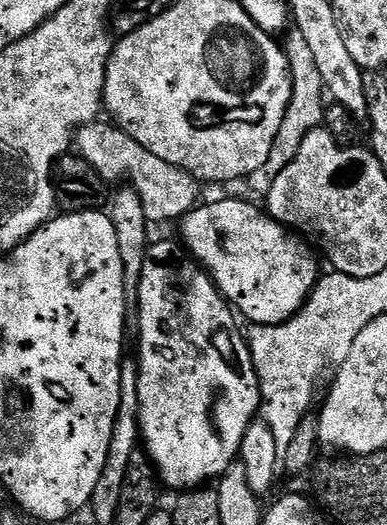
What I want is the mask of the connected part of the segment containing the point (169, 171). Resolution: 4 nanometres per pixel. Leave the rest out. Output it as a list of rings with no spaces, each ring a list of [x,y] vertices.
[[[92,123],[78,126],[73,137],[73,149],[78,156],[82,157],[91,166],[96,178],[104,177],[107,181],[119,181],[122,177],[131,177],[130,184],[141,199],[144,214],[148,222],[175,221],[187,216],[192,209],[196,208],[200,200],[200,182],[179,169],[175,165],[165,163],[165,159],[157,159],[145,147],[134,141],[132,137],[123,132],[114,124],[99,125]]]

